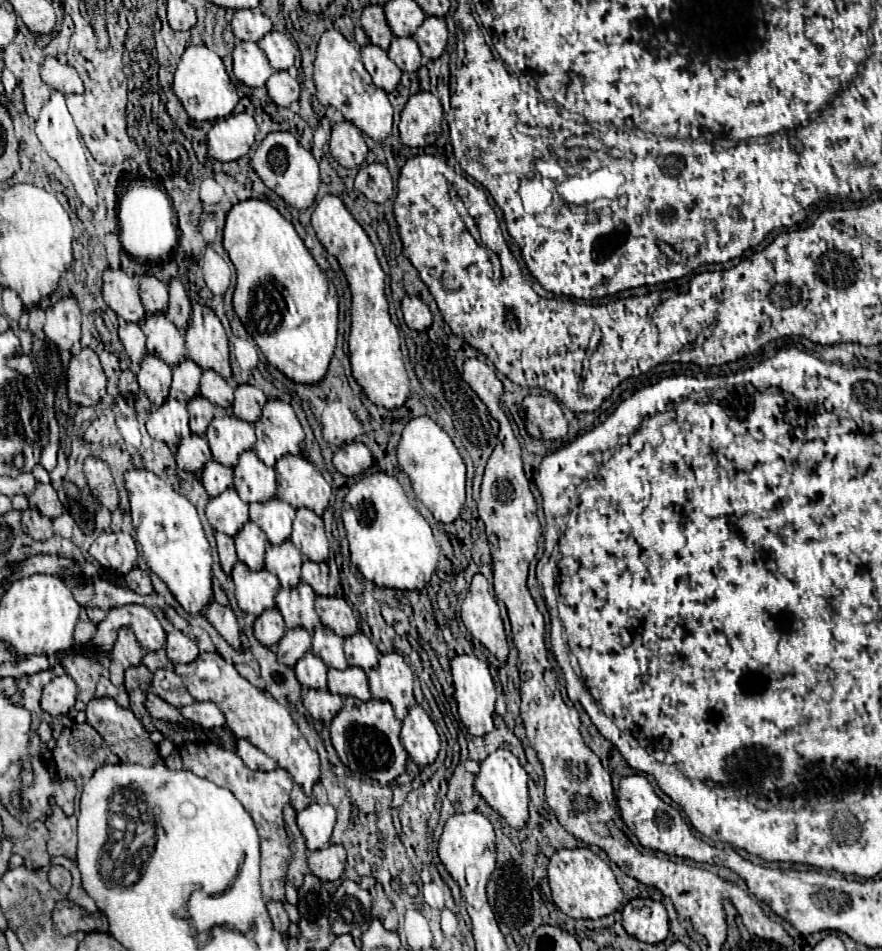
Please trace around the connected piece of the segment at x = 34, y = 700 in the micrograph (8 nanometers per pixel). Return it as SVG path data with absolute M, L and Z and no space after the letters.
M42 671L42 673L34 673L34 675L24 675L18 679L18 691L12 695L12 701L16 705L26 707L32 713L32 719L36 719L32 725L36 729L36 725L40 725L42 721L42 709L40 709L40 693L44 689L44 685L54 677L52 671Z

